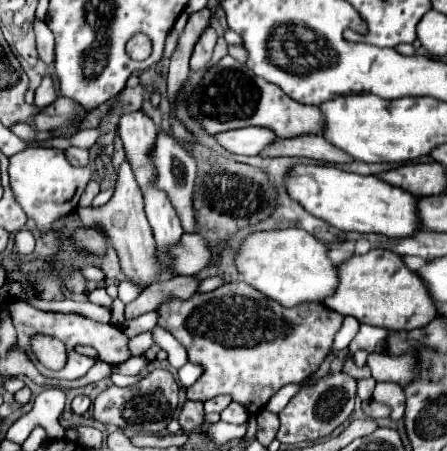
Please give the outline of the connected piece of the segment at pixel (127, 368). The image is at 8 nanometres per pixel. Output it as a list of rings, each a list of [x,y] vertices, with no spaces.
[[[130,357],[128,361],[116,365],[112,371],[114,371],[114,373],[122,373],[122,375],[136,375],[136,373],[144,367],[144,363],[146,363],[146,361],[144,361],[142,357]]]

